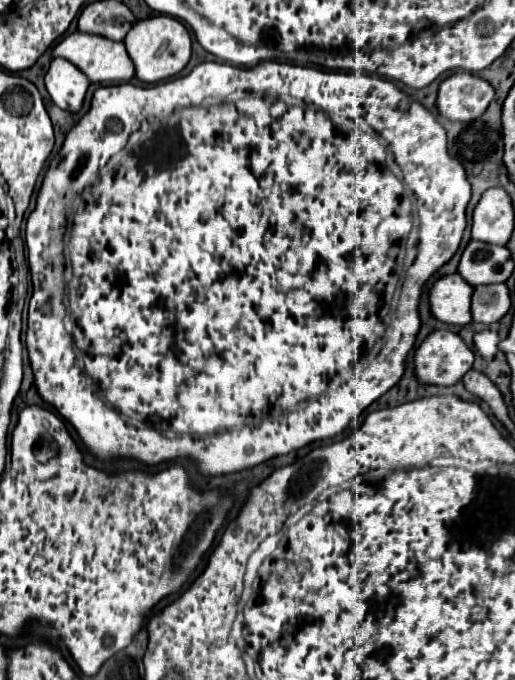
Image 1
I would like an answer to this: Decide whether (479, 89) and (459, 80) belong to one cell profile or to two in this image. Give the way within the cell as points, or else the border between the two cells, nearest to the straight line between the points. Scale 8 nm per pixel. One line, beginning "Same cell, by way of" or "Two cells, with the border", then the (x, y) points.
Same cell, by way of (471, 81)

